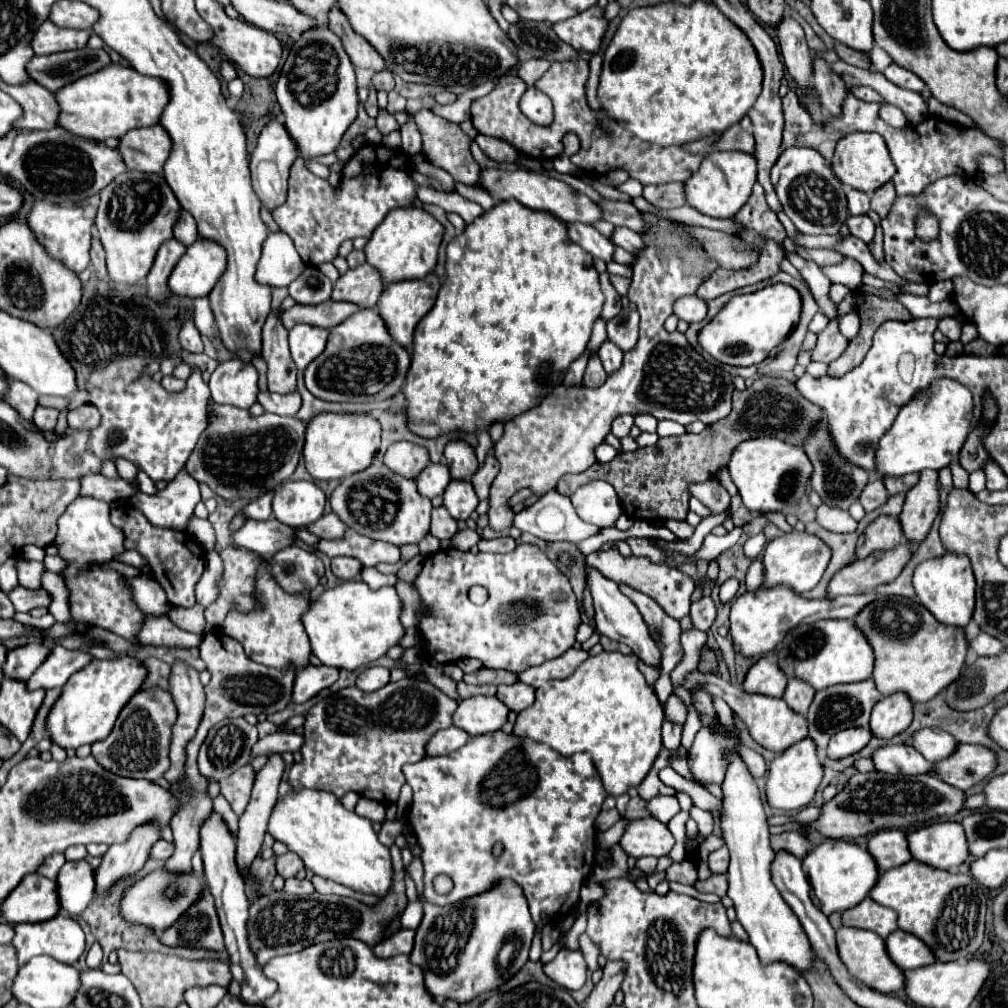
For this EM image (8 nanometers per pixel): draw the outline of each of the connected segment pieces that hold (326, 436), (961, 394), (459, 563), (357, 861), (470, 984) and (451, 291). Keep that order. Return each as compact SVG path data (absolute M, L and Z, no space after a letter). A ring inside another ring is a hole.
M323 412L309 420L305 432L305 466L315 480L339 480L371 466L379 450L381 424L371 414Z
M949 378L933 382L929 392L923 392L899 412L899 418L879 440L875 450L875 476L899 478L905 474L919 474L921 470L941 470L959 456L959 450L971 430L973 398L965 386Z
M519 544L509 554L471 554L457 548L439 550L425 558L419 576L413 586L421 596L421 612L417 614L417 630L423 638L423 656L437 660L439 664L457 662L461 658L477 658L485 668L523 672L531 666L539 666L547 660L559 658L575 644L575 634L581 624L579 604L571 590L569 580L537 546ZM471 586L483 586L489 592L489 600L483 606L471 604L467 592Z
M289 790L285 794L283 800L277 800L277 804L273 806L271 818L269 818L269 828L267 834L271 834L277 842L283 842L289 852L297 854L305 868L311 870L317 876L329 878L337 884L349 886L351 890L363 892L363 894L373 894L383 898L391 886L391 856L389 856L389 848L381 846L373 826L369 824L367 818L357 816L355 812L349 812L341 806L341 802L337 800L337 796L333 796L331 792L323 792L323 790Z
M509 880L501 882L497 890L489 890L489 894L479 894L473 898L467 898L465 902L449 904L445 908L425 902L425 916L421 926L417 928L415 936L415 948L411 952L411 962L417 964L425 974L425 988L435 1000L453 1000L457 1004L467 1004L475 1000L477 996L491 992L499 988L503 982L507 982L511 976L515 976L529 958L531 940L535 934L535 926L529 914L529 906L525 902L525 896L521 894L519 886L513 886ZM505 944L511 944L511 958L509 964L503 968L499 964L499 954Z
M499 202L495 208L487 210L483 216L479 216L475 222L467 224L465 232L451 240L447 246L447 278L439 290L437 302L433 310L417 324L415 330L415 348L411 356L411 366L407 370L405 378L405 416L407 416L407 428L421 436L421 438L437 438L447 432L481 432L483 428L489 428L493 422L509 422L515 416L531 410L533 406L541 404L545 396L551 394L553 388L557 388L563 382L563 376L567 374L567 368L573 360L581 356L581 352L587 348L587 342L591 338L593 322L599 318L605 296L599 288L599 274L593 270L593 258L581 250L581 246L569 242L565 224L551 214L541 214L537 210L525 210L519 202Z

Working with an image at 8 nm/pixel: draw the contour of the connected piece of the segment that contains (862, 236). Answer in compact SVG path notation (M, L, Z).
M849 216L847 218L847 226L851 230L851 234L859 240L863 240L865 244L873 240L873 232L875 232L875 224L871 222L869 216Z

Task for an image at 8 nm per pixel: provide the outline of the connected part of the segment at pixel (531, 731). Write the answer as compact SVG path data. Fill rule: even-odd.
M621 652L589 656L569 678L537 688L535 702L517 714L513 734L543 742L563 756L589 752L609 796L639 786L661 750L663 706L637 670L637 658Z

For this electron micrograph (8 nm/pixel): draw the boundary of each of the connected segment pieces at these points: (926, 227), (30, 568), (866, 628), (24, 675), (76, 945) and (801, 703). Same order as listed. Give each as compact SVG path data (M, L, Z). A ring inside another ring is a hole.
M921 214L921 222L917 222L917 234L921 234L921 238L935 238L937 218L931 218L931 214Z
M23 556L17 558L17 578L19 578L19 586L25 586L29 590L41 588L41 574L43 572L45 572L43 562L31 562L31 560L25 560Z
M881 596L881 598L877 598L877 602L873 602L873 606L867 606L865 610L861 610L861 614L857 618L853 618L853 622L857 622L859 630L869 638L869 642L875 650L877 662L875 662L875 670L873 670L871 678L875 680L877 690L883 696L889 696L889 694L895 694L901 690L901 692L909 694L909 698L913 702L927 702L933 696L937 696L941 690L945 690L945 686L949 686L953 680L957 680L957 676L961 674L961 670L965 666L967 648L969 648L965 630L959 626L945 626L945 624L937 622L925 606L915 602L915 598Z
M29 644L29 646L7 652L7 658L3 662L5 678L25 682L27 678L31 678L33 670L41 666L41 662L45 660L45 654L49 654L49 648L37 646L37 644Z
M57 914L55 918L45 920L45 922L37 922L37 924L17 924L13 946L17 948L19 966L29 962L29 958L41 956L41 954L51 956L51 958L55 958L57 962L63 962L63 964L73 964L85 952L85 934L83 934L81 926L71 916Z
M789 678L787 690L783 694L783 700L789 704L789 708L793 708L799 714L805 714L805 710L809 708L811 700L815 696L815 690L809 682L801 680L801 678Z

